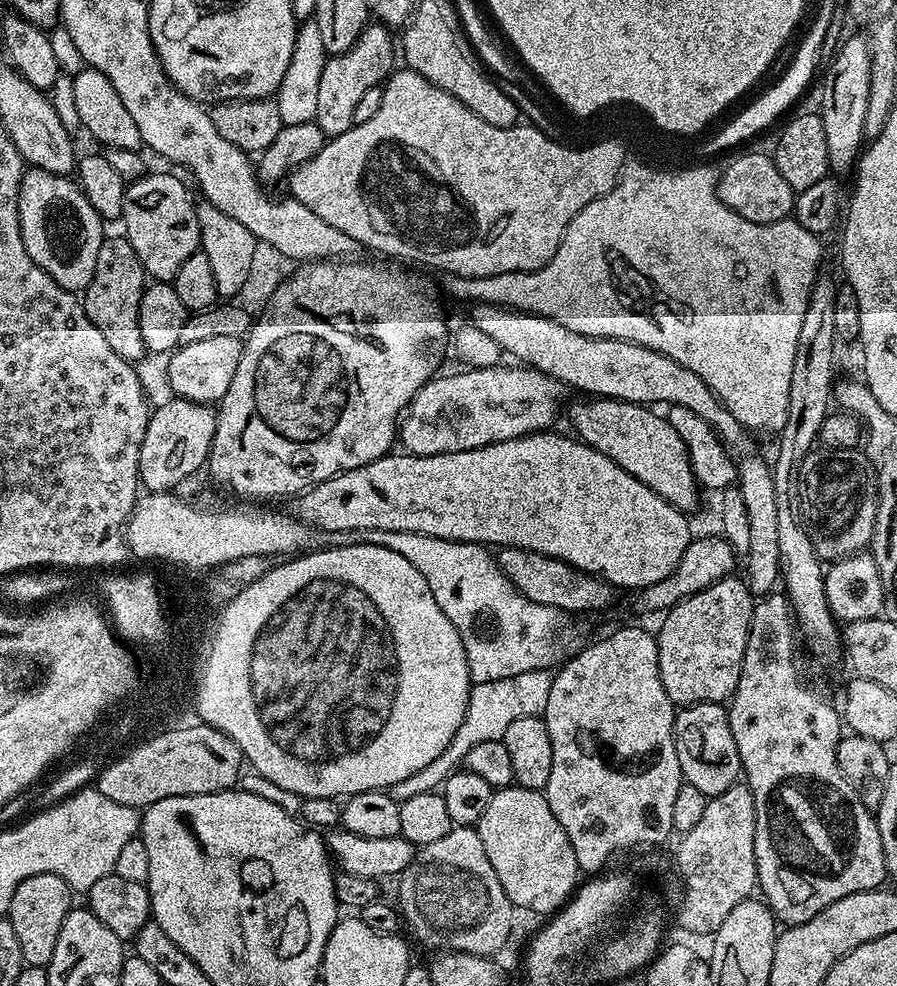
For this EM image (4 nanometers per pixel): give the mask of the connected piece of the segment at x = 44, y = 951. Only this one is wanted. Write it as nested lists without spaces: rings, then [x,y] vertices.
[[[34,874],[14,890],[6,919],[14,926],[25,965],[42,968],[54,958],[54,945],[58,943],[62,922],[66,922],[66,914],[74,907],[72,896],[73,889],[58,874]]]

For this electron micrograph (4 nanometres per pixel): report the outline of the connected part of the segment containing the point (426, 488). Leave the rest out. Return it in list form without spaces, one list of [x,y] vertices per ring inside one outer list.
[[[545,430],[531,432],[529,436],[519,436],[501,444],[491,444],[474,450],[451,452],[441,456],[413,456],[411,454],[396,456],[397,454],[389,454],[370,462],[366,466],[358,466],[354,470],[340,472],[334,478],[314,485],[306,492],[301,492],[294,500],[294,504],[296,504],[294,516],[300,523],[311,524],[320,532],[355,534],[358,530],[373,528],[383,532],[417,532],[434,538],[457,540],[467,544],[485,546],[496,544],[495,546],[500,548],[525,548],[555,560],[561,560],[563,564],[569,564],[571,568],[577,568],[579,572],[587,572],[588,575],[595,576],[597,580],[605,580],[616,590],[620,590],[620,588],[639,590],[654,582],[662,582],[662,578],[666,578],[666,574],[670,574],[674,570],[674,566],[678,566],[682,554],[686,554],[686,546],[694,538],[688,528],[688,516],[679,512],[674,506],[670,506],[670,502],[666,502],[658,494],[654,494],[654,490],[650,490],[650,486],[642,486],[642,482],[638,482],[638,478],[626,474],[626,470],[622,470],[618,466],[618,462],[610,462],[610,458],[606,458],[606,454],[598,454],[598,450],[594,450],[589,444],[585,444],[571,435],[568,436],[559,436],[556,430]]]

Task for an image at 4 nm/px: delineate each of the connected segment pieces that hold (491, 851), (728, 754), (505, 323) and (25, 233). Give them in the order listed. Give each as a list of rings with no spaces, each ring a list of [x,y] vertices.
[[[519,786],[493,791],[490,806],[486,806],[486,814],[482,814],[475,829],[482,838],[482,846],[486,846],[486,858],[490,858],[494,874],[498,874],[498,882],[502,882],[502,890],[517,909],[555,914],[572,899],[582,876],[578,858],[574,858],[574,846],[570,846],[570,838],[566,838],[562,822],[554,818],[554,810],[550,810],[548,797],[543,791]]]
[[[689,704],[676,713],[676,753],[683,783],[694,786],[705,798],[722,794],[742,776],[742,765],[734,734],[730,734],[724,704]]]
[[[476,304],[473,307],[471,327],[482,330],[486,338],[490,338],[500,347],[501,353],[513,356],[513,361],[524,366],[531,366],[538,369],[542,374],[546,374],[555,380],[561,380],[569,389],[577,388],[580,394],[587,394],[592,398],[607,398],[609,400],[625,400],[631,404],[642,404],[645,406],[675,406],[694,410],[698,418],[702,418],[711,426],[713,432],[720,437],[720,443],[727,451],[731,452],[736,460],[736,479],[742,494],[742,499],[746,504],[747,517],[750,518],[750,548],[746,555],[748,561],[748,576],[746,583],[749,592],[753,597],[759,598],[769,595],[778,588],[778,581],[781,579],[780,551],[778,550],[778,501],[774,499],[774,478],[769,461],[764,461],[760,456],[752,456],[756,452],[756,444],[753,433],[730,414],[730,410],[721,400],[694,374],[694,370],[686,370],[678,362],[666,358],[649,348],[643,348],[630,342],[621,340],[606,340],[604,338],[590,338],[574,334],[566,330],[564,326],[546,318],[545,316],[534,316],[531,312],[518,312],[511,308],[502,308],[499,304]]]
[[[29,167],[18,190],[18,218],[26,254],[30,254],[35,264],[67,292],[79,293],[87,288],[98,262],[98,250],[106,239],[106,224],[84,197],[79,183]]]

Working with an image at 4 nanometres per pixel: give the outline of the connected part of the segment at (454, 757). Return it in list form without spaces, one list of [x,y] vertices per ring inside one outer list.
[[[544,669],[542,671],[526,671],[525,674],[512,675],[510,678],[502,678],[495,682],[473,685],[469,689],[466,714],[449,746],[429,765],[406,778],[410,784],[408,798],[441,787],[452,772],[463,763],[466,754],[474,746],[478,746],[481,742],[503,739],[507,726],[510,726],[510,723],[515,719],[543,715],[547,699],[550,698],[552,678],[553,673],[549,669]]]

